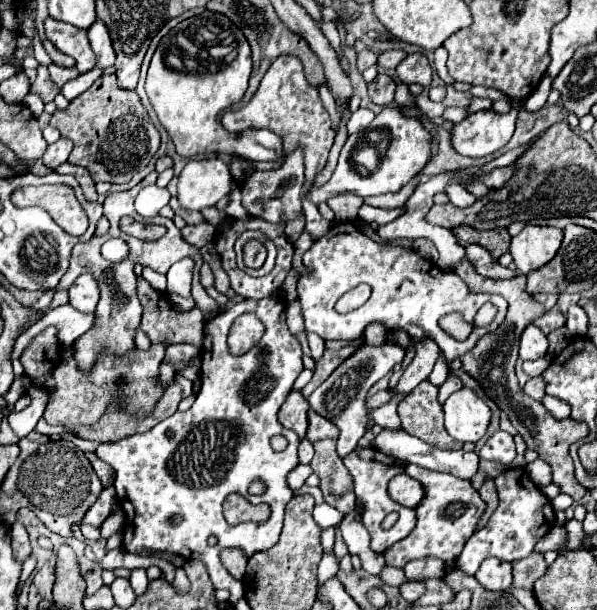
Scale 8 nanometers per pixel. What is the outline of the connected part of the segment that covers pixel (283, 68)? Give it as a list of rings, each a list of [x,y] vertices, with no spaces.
[[[275,59],[265,77],[261,79],[261,85],[253,99],[239,111],[227,111],[221,123],[229,133],[237,133],[241,131],[241,127],[269,129],[281,135],[285,155],[301,147],[305,157],[305,193],[313,187],[317,173],[325,167],[329,149],[335,139],[335,131],[331,129],[331,117],[319,99],[317,87],[309,85],[303,77],[303,67],[299,59]]]

